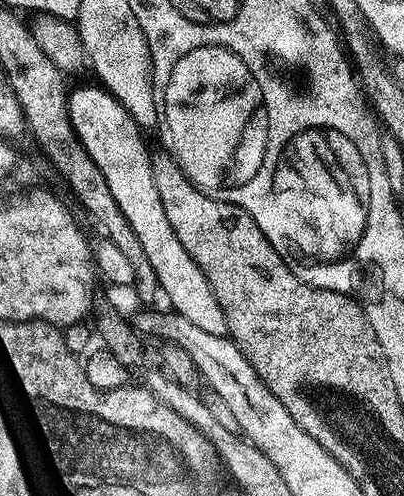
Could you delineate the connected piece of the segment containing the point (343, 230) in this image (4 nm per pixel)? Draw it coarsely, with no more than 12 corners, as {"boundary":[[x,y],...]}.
{"boundary":[[307,130],[255,220],[286,260],[345,266],[371,230],[371,172]]}

